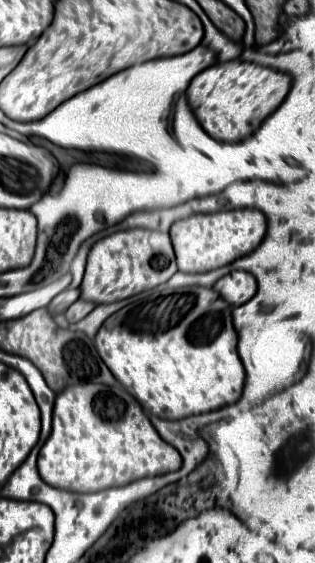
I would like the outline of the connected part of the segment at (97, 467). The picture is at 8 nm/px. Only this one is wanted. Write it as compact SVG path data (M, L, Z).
M93 382L67 386L57 396L53 408L53 430L37 458L37 468L41 478L49 486L71 492L99 492L113 486L129 484L145 476L175 472L179 466L181 466L181 454L157 434L157 430L145 416L141 404L125 388L93 384Z

